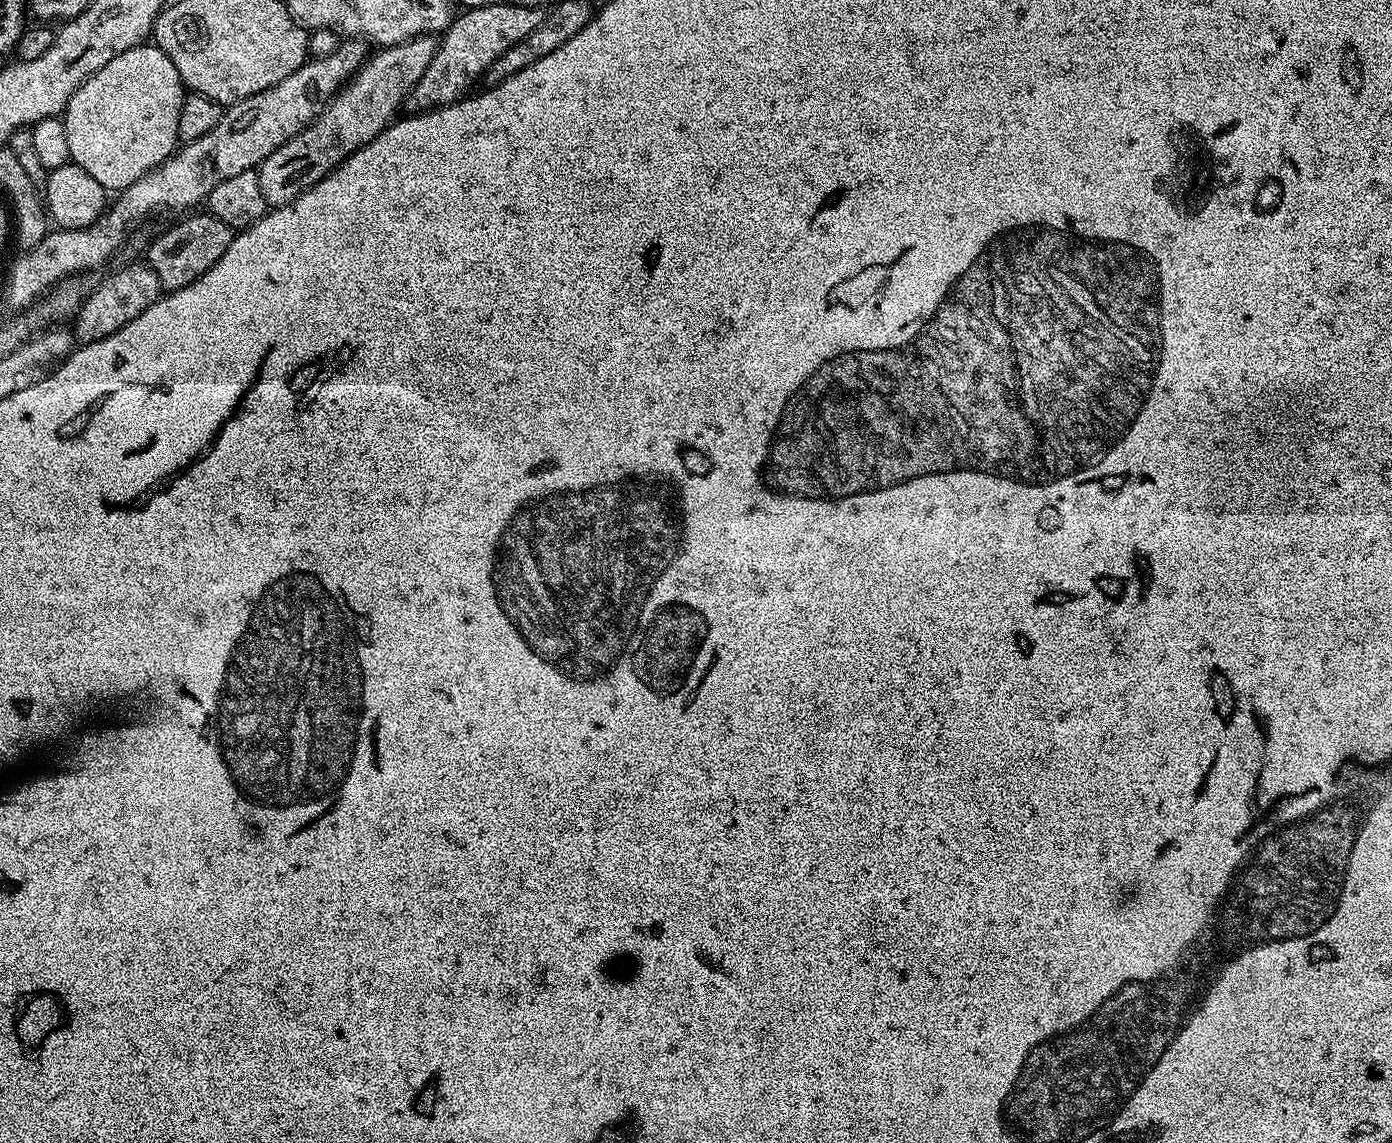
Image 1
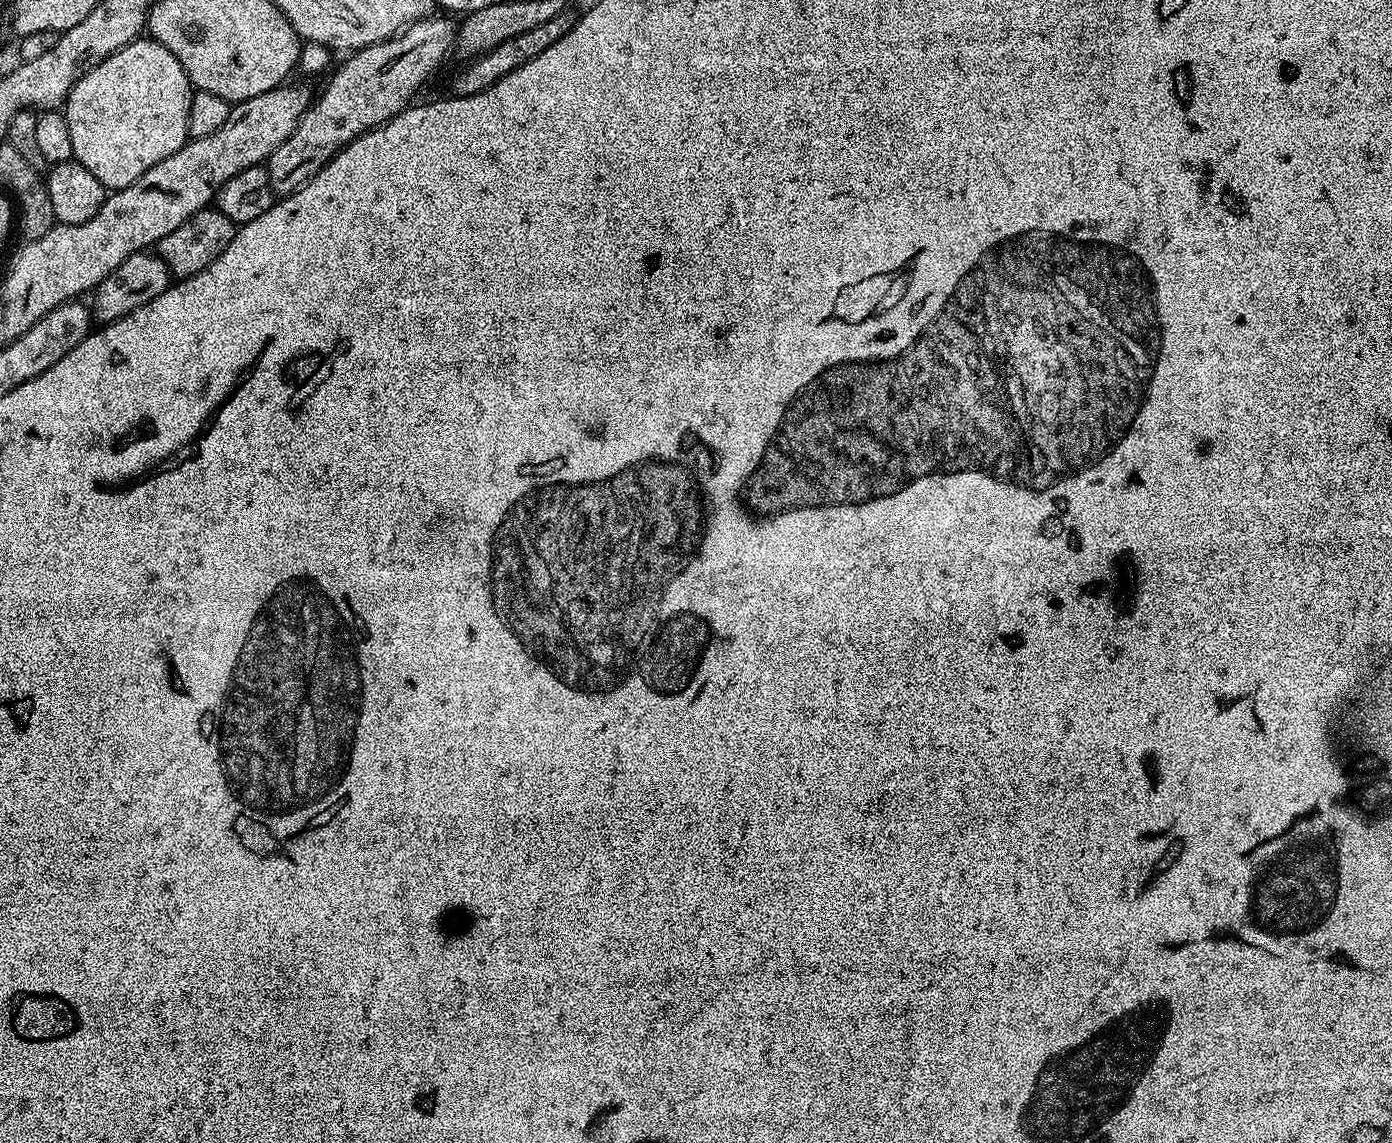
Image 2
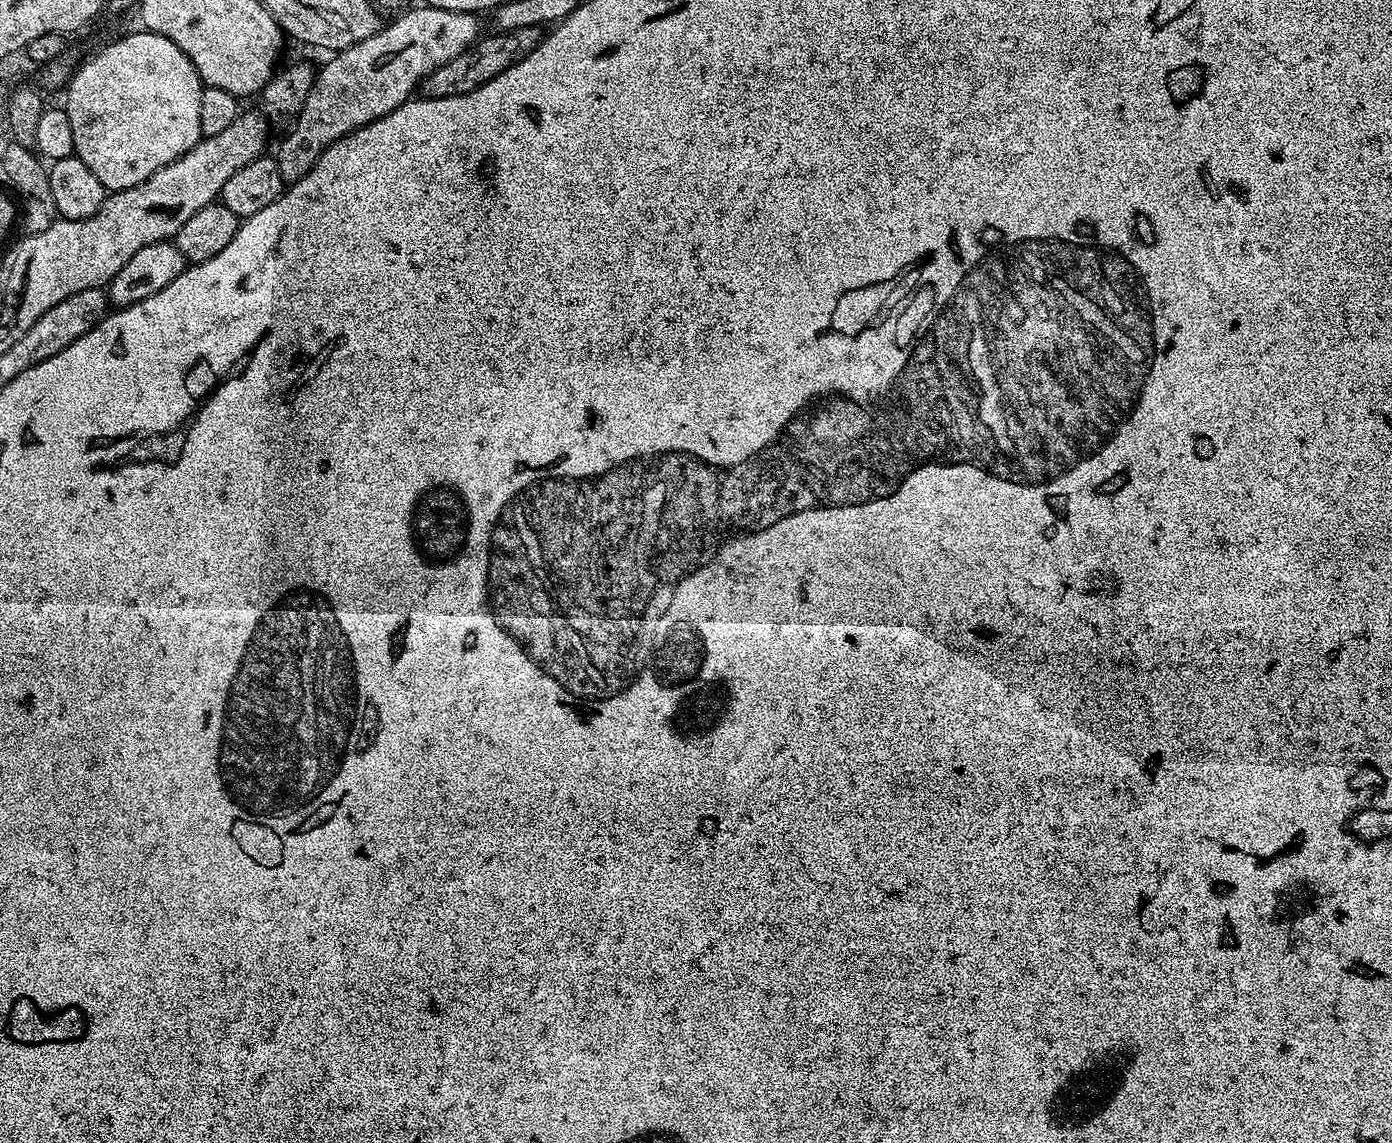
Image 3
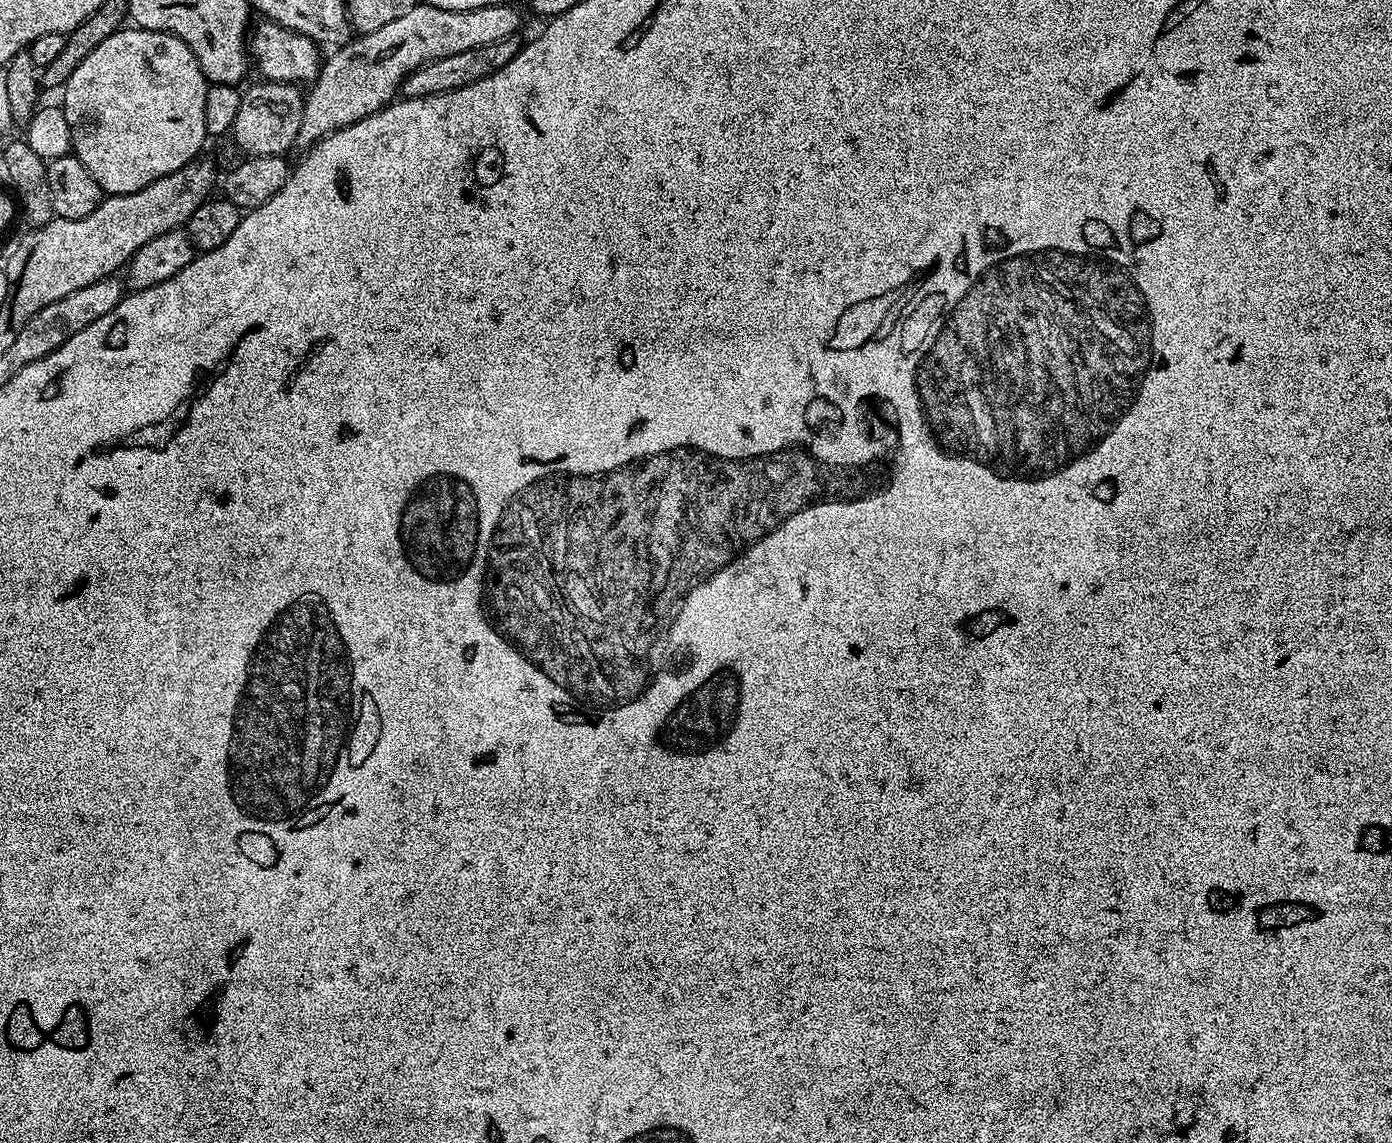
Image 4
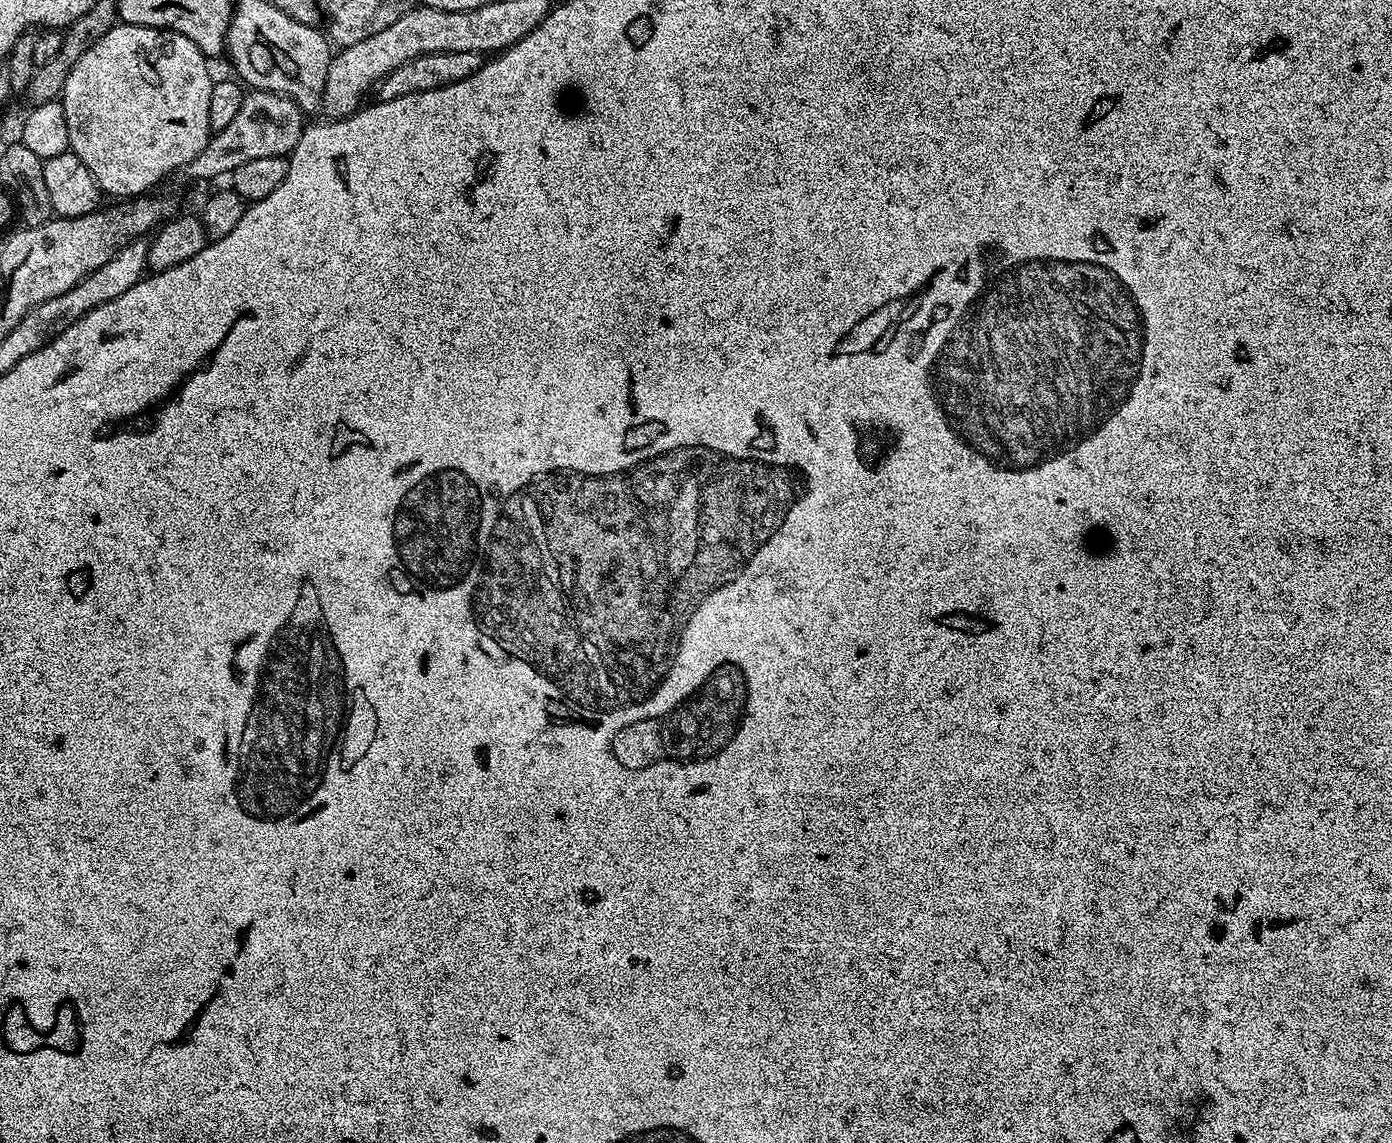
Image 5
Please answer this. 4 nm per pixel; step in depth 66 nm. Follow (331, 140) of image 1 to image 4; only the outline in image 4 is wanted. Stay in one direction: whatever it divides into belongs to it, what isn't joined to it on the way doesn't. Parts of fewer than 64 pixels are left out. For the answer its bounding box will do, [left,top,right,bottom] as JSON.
[295,2,521,150]

